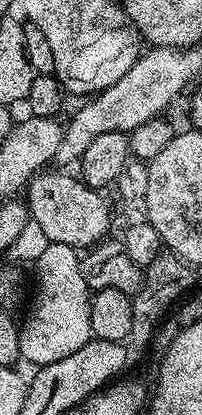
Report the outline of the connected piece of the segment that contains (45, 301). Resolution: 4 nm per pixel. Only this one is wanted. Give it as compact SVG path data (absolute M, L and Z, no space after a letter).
M62 243L47 245L43 257L35 264L37 270L37 296L29 316L19 323L19 349L24 362L34 363L40 369L63 357L71 357L75 349L83 349L93 338L91 329L91 309L89 301L91 289L81 272L81 255L78 248Z

